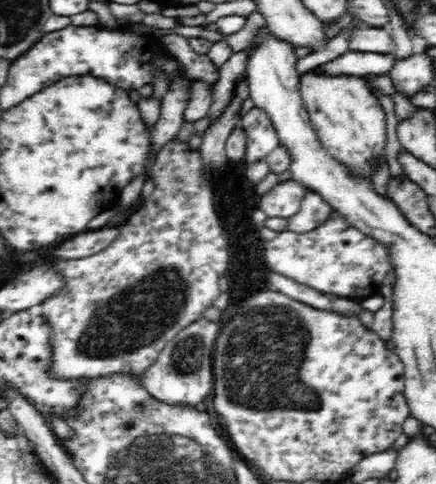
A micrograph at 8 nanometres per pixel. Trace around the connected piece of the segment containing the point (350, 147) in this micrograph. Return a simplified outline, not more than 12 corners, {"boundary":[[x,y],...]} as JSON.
{"boundary":[[311,69],[303,105],[347,172],[385,159],[385,112],[362,77]]}

